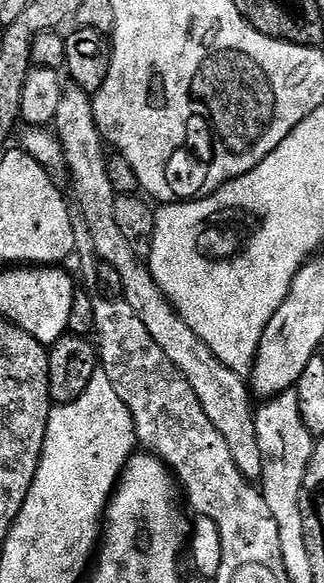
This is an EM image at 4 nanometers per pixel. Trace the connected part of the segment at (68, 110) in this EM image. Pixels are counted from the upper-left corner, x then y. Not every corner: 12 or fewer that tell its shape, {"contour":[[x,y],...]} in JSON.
{"contour":[[90,92],[57,106],[92,254],[195,389],[239,473],[260,480],[255,403],[183,321],[115,221]]}

